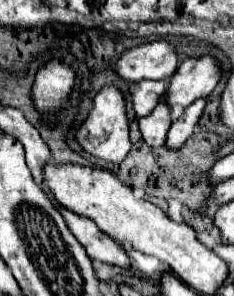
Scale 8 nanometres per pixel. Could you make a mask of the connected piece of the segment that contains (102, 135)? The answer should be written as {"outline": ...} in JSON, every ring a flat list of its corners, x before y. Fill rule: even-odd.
{"outline":[[106,84,94,98,94,106,90,110,90,116,86,118,86,122,82,122,80,130,76,132,78,142,82,144,82,148,92,154,98,156,102,160,120,164,126,154,130,152,130,138,128,138,128,116,126,116,126,94,116,88,114,84]]}

